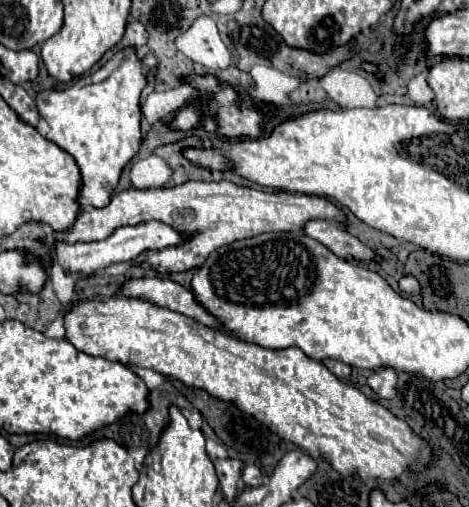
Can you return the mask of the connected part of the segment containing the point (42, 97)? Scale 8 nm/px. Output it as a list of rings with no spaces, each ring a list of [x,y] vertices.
[[[133,47],[115,53],[99,71],[81,77],[63,91],[43,91],[37,95],[39,115],[51,125],[47,139],[65,149],[81,171],[77,203],[81,207],[107,207],[119,183],[123,167],[133,159],[141,145],[139,95],[145,87],[141,59]]]

